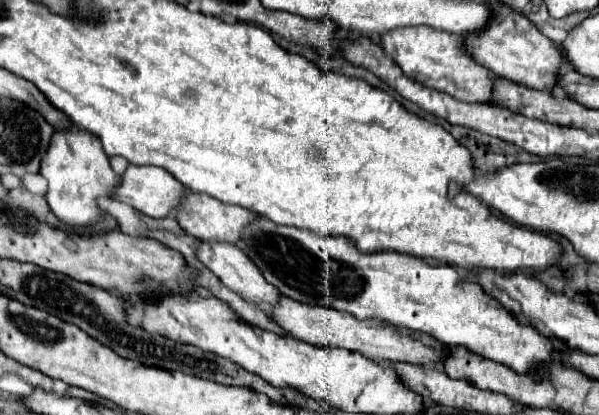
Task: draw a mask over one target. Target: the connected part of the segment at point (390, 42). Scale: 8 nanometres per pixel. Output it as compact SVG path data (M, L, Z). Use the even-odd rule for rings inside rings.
M429 25L415 27L399 27L381 35L379 39L383 51L403 69L409 79L423 83L425 87L449 93L451 97L467 103L489 103L491 101L491 85L495 75L475 63L463 49L463 39L455 33L447 33Z

